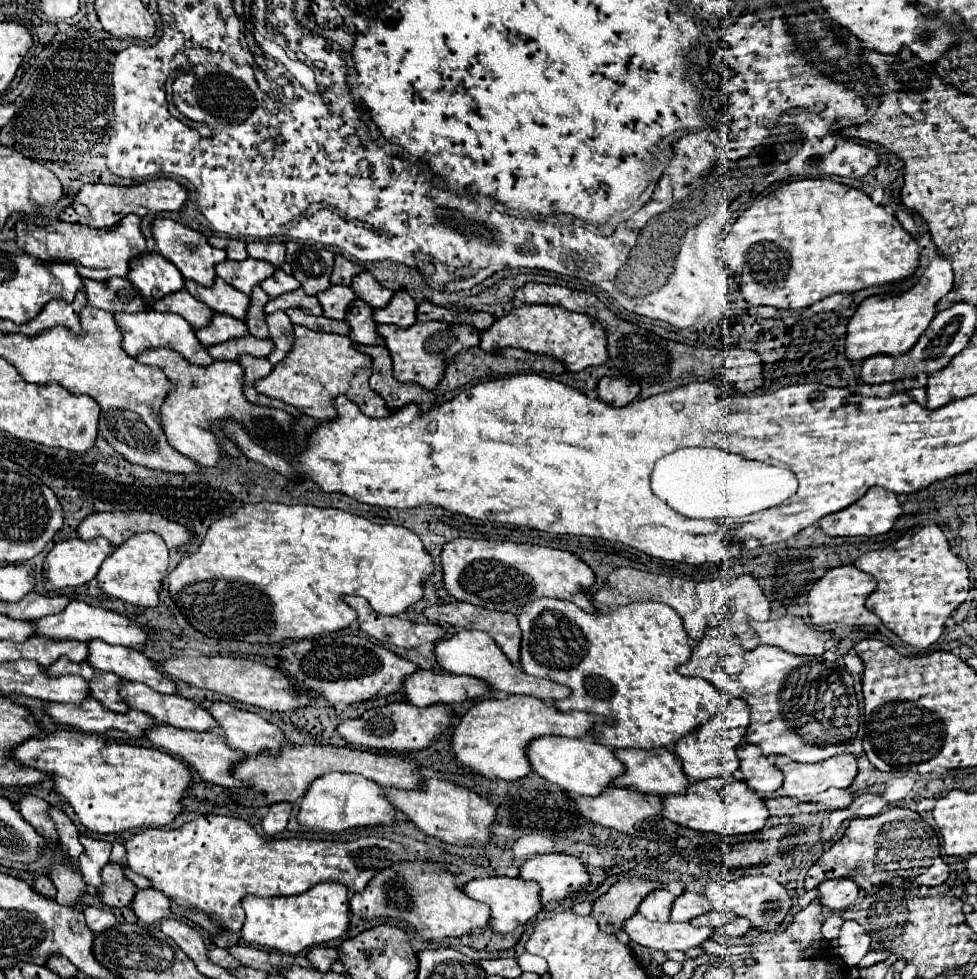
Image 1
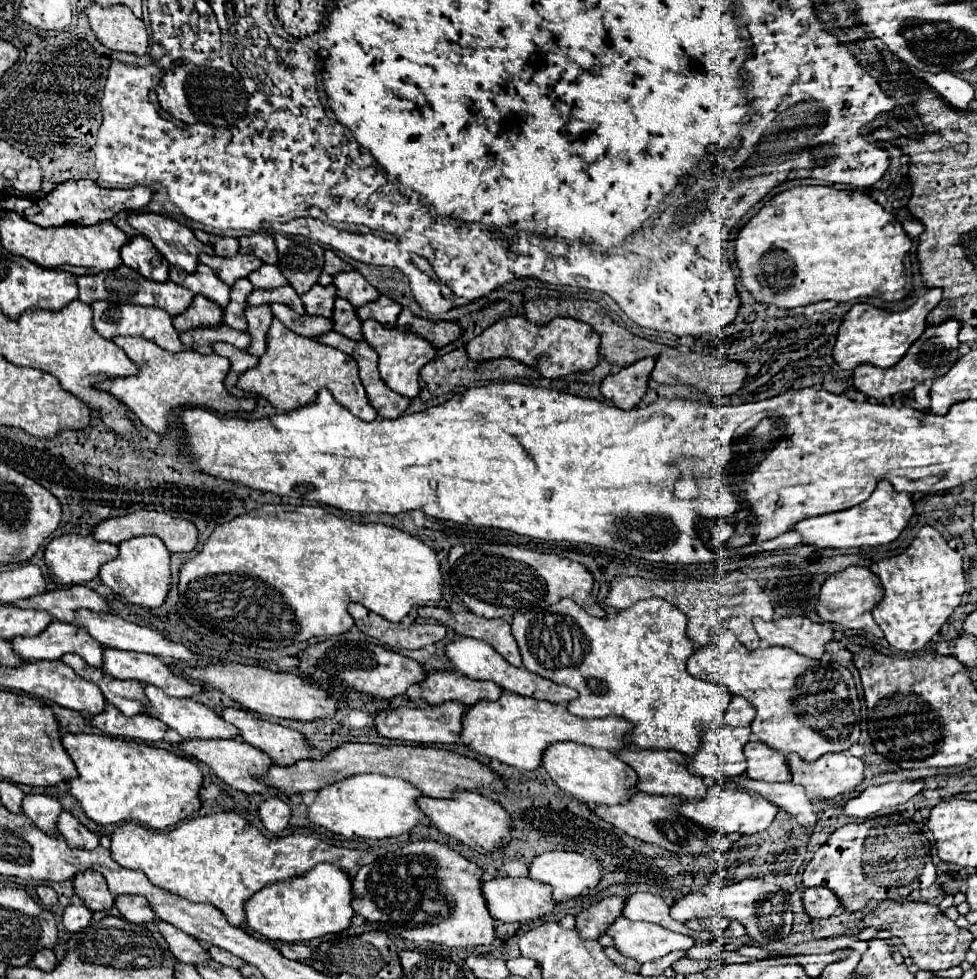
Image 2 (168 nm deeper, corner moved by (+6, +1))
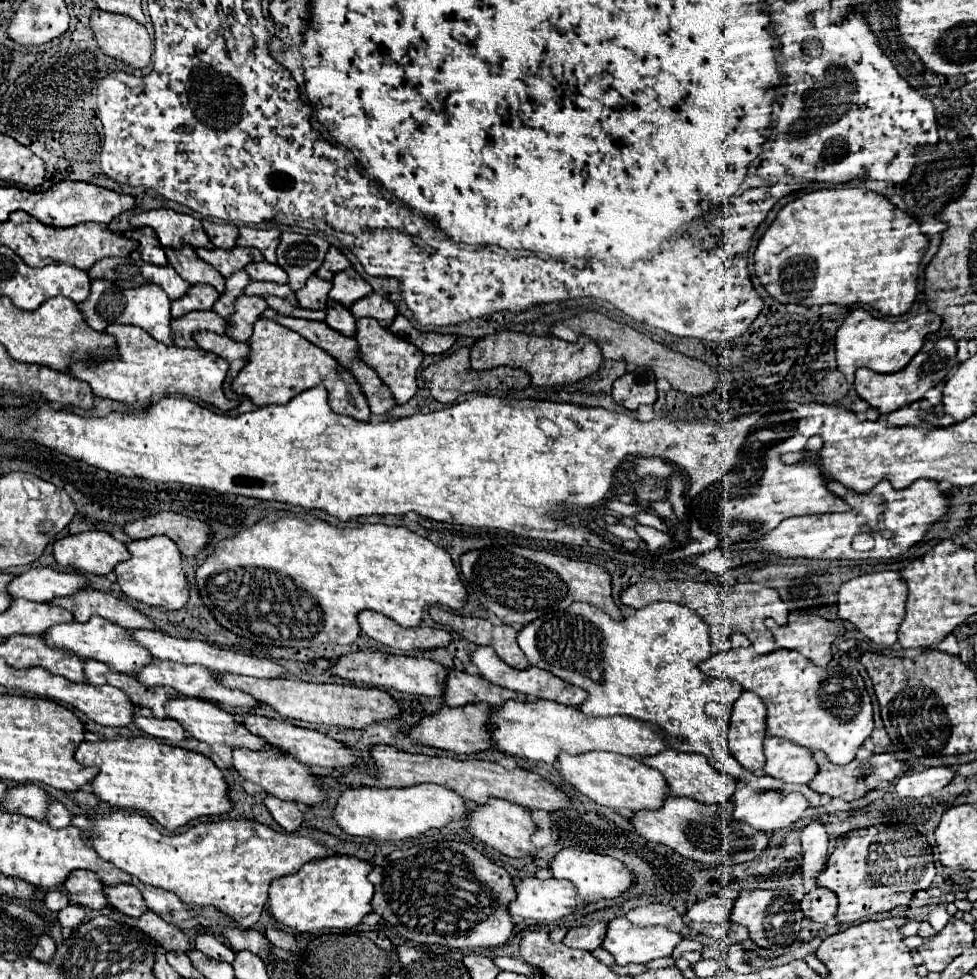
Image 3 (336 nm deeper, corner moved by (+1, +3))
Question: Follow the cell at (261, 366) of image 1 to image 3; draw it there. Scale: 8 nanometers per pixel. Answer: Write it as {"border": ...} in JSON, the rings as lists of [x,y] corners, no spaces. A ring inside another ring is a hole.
{"border":[[[200,332],[200,334],[194,334],[194,340],[198,346],[202,346],[202,350],[206,352],[212,352],[220,358],[224,358],[228,362],[228,374],[226,374],[226,380],[222,384],[224,388],[224,394],[226,398],[230,400],[240,400],[240,396],[236,392],[230,390],[230,384],[232,380],[238,376],[238,372],[244,368],[246,364],[246,356],[248,356],[248,344],[242,344],[242,342],[236,342],[224,334],[214,334],[214,332]]]}

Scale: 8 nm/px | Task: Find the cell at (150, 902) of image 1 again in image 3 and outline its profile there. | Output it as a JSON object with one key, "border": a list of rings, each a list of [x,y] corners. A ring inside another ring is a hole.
{"border":[[[116,884],[116,886],[104,886],[104,894],[108,896],[110,906],[120,910],[126,916],[142,916],[148,908],[138,892],[138,888],[128,886],[128,884]]]}

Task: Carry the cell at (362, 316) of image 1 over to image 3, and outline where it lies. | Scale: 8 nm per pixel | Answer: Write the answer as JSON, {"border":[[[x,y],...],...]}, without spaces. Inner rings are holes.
{"border":[[[328,300],[326,304],[326,320],[324,320],[332,330],[344,334],[344,336],[354,336],[356,334],[356,318],[350,314],[348,308],[342,304],[336,304],[334,300]]]}

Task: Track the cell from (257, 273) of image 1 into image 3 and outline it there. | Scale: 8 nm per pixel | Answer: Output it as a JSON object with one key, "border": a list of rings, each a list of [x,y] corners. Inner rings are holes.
{"border":[[[234,246],[232,250],[196,248],[196,254],[204,262],[208,262],[210,266],[214,266],[224,278],[228,278],[236,270],[242,270],[250,262],[264,260],[264,256],[260,256],[260,252],[256,248],[240,248],[240,246]]]}

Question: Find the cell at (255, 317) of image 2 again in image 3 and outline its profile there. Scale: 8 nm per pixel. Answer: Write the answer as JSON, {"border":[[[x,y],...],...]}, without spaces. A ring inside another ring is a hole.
{"border":[[[238,296],[234,302],[234,314],[226,320],[226,336],[248,342],[248,338],[252,336],[252,326],[266,306],[268,304],[260,296]]]}

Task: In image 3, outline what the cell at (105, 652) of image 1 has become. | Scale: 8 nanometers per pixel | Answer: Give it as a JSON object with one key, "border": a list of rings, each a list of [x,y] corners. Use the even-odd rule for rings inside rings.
{"border":[[[154,660],[152,664],[148,664],[148,668],[142,668],[136,674],[136,678],[142,684],[148,684],[148,686],[170,686],[170,688],[182,692],[184,696],[192,696],[192,698],[200,698],[200,700],[208,700],[208,702],[240,706],[240,708],[258,706],[258,702],[250,694],[244,694],[240,690],[224,688],[220,684],[220,674],[216,676],[212,670],[208,670],[204,666],[186,666],[186,664],[176,664],[176,662],[168,662],[168,660]]]}

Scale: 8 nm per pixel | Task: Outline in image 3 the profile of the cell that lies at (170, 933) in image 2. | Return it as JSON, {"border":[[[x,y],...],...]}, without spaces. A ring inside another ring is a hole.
{"border":[[[112,910],[110,918],[134,926],[138,930],[142,930],[146,936],[150,936],[154,942],[158,942],[166,952],[168,950],[176,950],[176,952],[188,952],[190,950],[190,940],[184,932],[180,932],[178,928],[174,928],[172,924],[166,924],[156,912],[146,910],[142,916],[138,918],[128,918],[124,914],[120,914],[118,910]]]}

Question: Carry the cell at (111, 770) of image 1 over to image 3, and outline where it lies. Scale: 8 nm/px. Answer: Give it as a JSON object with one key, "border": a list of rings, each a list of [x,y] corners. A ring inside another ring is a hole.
{"border":[[[128,738],[128,740],[108,740],[108,742],[82,742],[76,750],[76,760],[82,766],[100,768],[100,774],[94,778],[92,788],[102,802],[108,802],[110,806],[116,808],[132,808],[138,812],[146,812],[168,832],[174,832],[180,826],[186,826],[188,822],[200,816],[220,816],[232,810],[232,802],[228,798],[228,784],[220,768],[208,756],[192,750],[168,746],[154,738]]]}

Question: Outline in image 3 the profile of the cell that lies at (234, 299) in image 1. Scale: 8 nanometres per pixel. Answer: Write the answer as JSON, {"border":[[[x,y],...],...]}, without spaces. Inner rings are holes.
{"border":[[[180,246],[180,248],[164,248],[168,264],[188,282],[188,284],[210,284],[218,292],[224,292],[224,276],[216,272],[210,264],[200,260],[192,246]]]}

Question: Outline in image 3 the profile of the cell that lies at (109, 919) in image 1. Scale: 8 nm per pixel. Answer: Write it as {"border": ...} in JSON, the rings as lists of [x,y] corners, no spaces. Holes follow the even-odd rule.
{"border":[[[70,904],[68,908],[58,912],[58,922],[64,928],[76,928],[82,924],[82,920],[84,920],[84,908],[78,904]]]}

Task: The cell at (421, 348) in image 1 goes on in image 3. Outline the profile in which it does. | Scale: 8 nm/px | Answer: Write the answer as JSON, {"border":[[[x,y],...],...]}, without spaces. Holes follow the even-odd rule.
{"border":[[[372,318],[356,320],[356,336],[354,338],[358,342],[358,358],[362,362],[366,362],[366,366],[376,370],[378,378],[390,388],[396,404],[408,402],[418,390],[416,370],[420,368],[424,354],[414,344],[408,344],[406,340],[392,336],[392,332],[388,332],[386,328],[380,328],[380,324],[376,324],[376,320],[372,320]]]}

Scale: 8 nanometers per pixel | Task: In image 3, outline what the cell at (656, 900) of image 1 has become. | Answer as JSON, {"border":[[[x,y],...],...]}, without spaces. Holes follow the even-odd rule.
{"border":[[[650,904],[650,906],[642,906],[642,908],[634,908],[626,914],[626,918],[634,924],[634,926],[640,926],[640,928],[646,928],[646,926],[664,926],[672,932],[678,932],[682,934],[684,938],[690,936],[690,928],[684,924],[682,916],[666,906],[666,904]]]}

